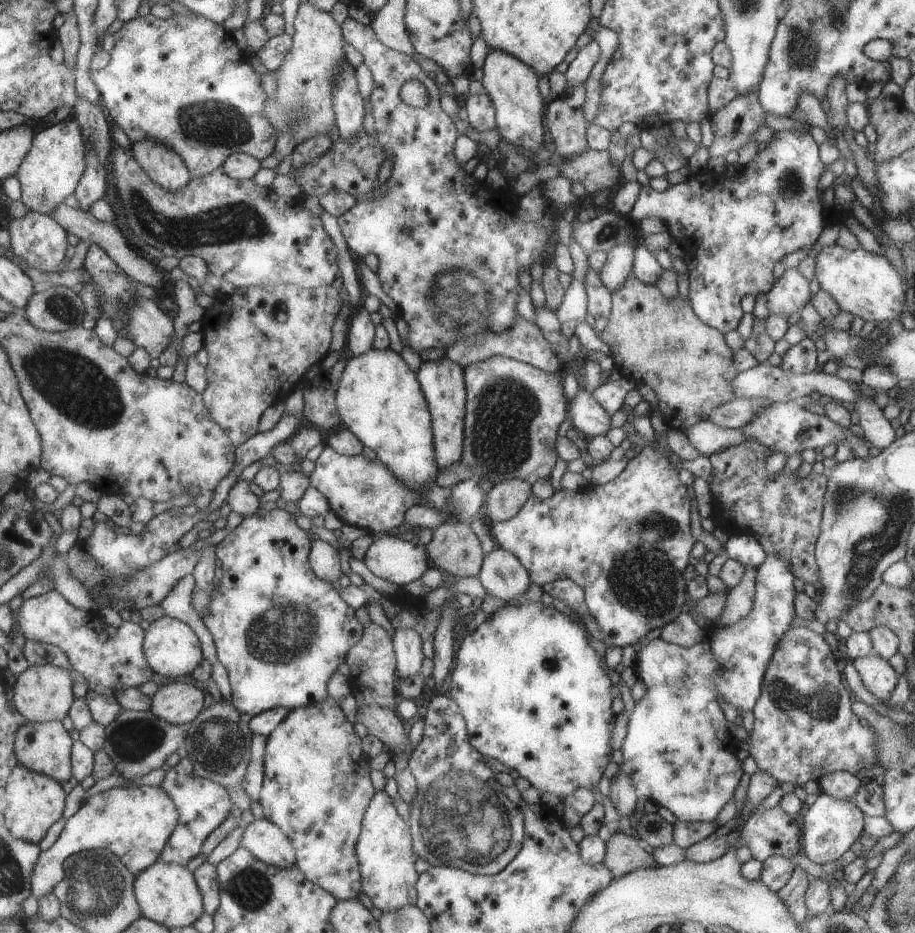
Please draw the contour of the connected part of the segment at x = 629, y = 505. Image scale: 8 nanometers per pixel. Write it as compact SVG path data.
M645 446L641 448L641 452L634 456L631 460L628 460L627 466L623 468L620 474L617 474L613 480L609 480L603 486L587 485L580 489L571 486L565 486L562 490L557 490L549 498L539 500L535 498L533 494L527 498L527 501L523 504L523 507L513 518L507 521L501 521L490 524L491 534L493 534L493 540L495 540L496 546L501 549L507 550L510 554L513 554L514 558L525 568L528 573L531 583L541 587L543 584L554 582L560 579L571 580L576 586L579 586L584 591L584 602L587 611L597 621L601 633L604 635L603 643L607 647L627 647L628 645L634 646L644 638L648 632L655 630L655 628L662 628L673 621L683 612L687 595L685 591L686 582L683 579L682 573L688 566L687 560L689 553L696 543L695 538L691 536L689 514L691 514L691 508L689 508L689 494L687 494L687 488L681 484L681 480L678 478L678 469L675 468L668 458L661 454L661 450L656 452L651 446Z

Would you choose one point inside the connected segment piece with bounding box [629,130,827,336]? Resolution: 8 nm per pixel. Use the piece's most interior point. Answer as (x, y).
(736, 228)

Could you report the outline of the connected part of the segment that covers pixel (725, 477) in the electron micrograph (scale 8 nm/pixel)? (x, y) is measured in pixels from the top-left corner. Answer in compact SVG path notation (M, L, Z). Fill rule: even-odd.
M746 439L708 457L712 467L711 518L729 537L735 534L753 536L766 556L776 555L786 561L794 578L813 585L819 579L814 547L820 534L827 478L824 473L813 471L803 478L797 476L797 470L791 474L767 472L765 458L772 453L767 446Z

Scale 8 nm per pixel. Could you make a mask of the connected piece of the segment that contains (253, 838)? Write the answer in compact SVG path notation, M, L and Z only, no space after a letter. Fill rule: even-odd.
M254 820L243 830L239 846L245 848L254 858L275 868L289 868L295 865L292 843L269 820Z

